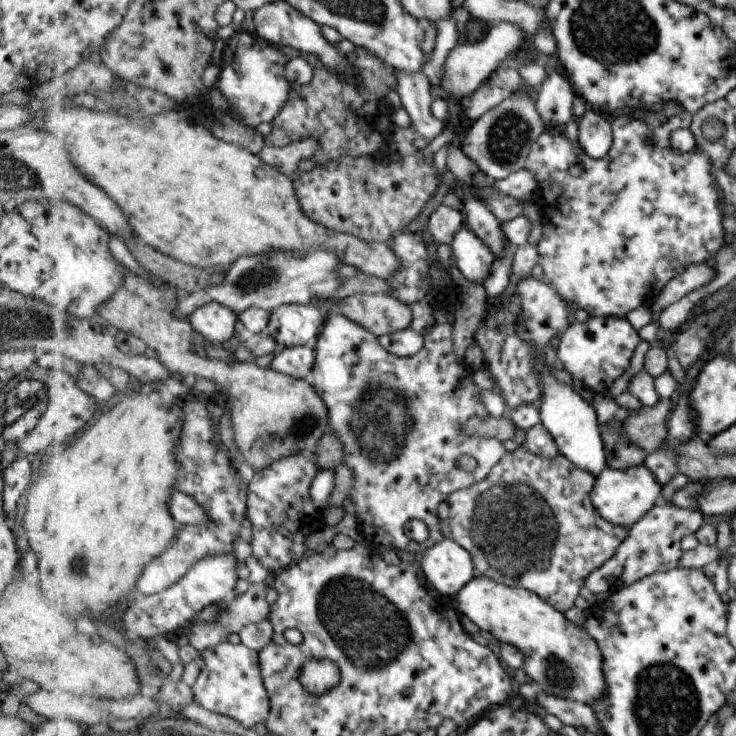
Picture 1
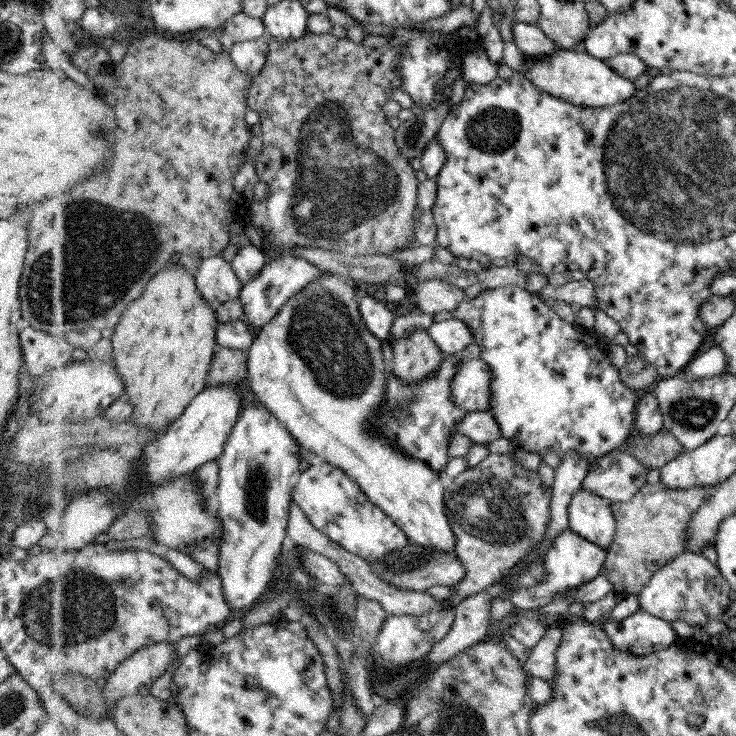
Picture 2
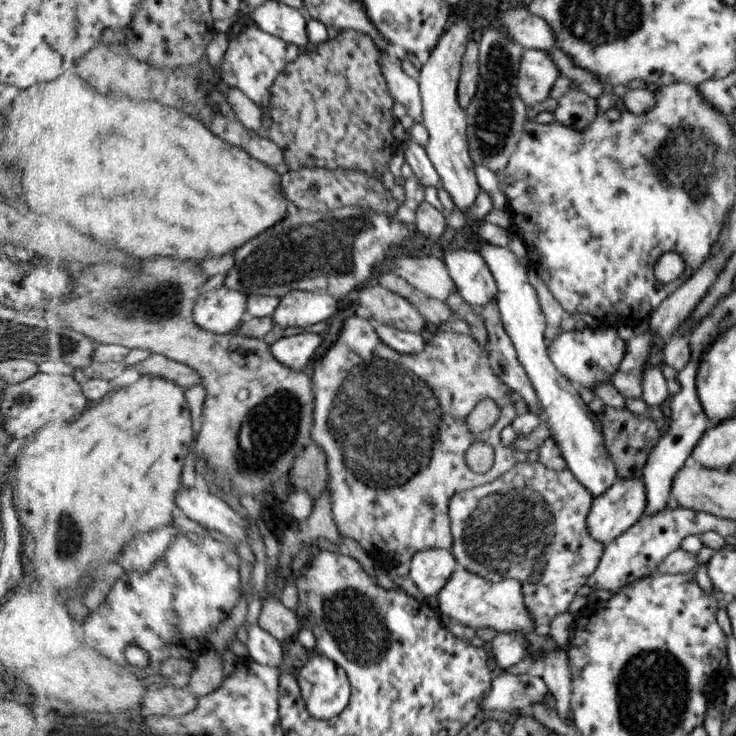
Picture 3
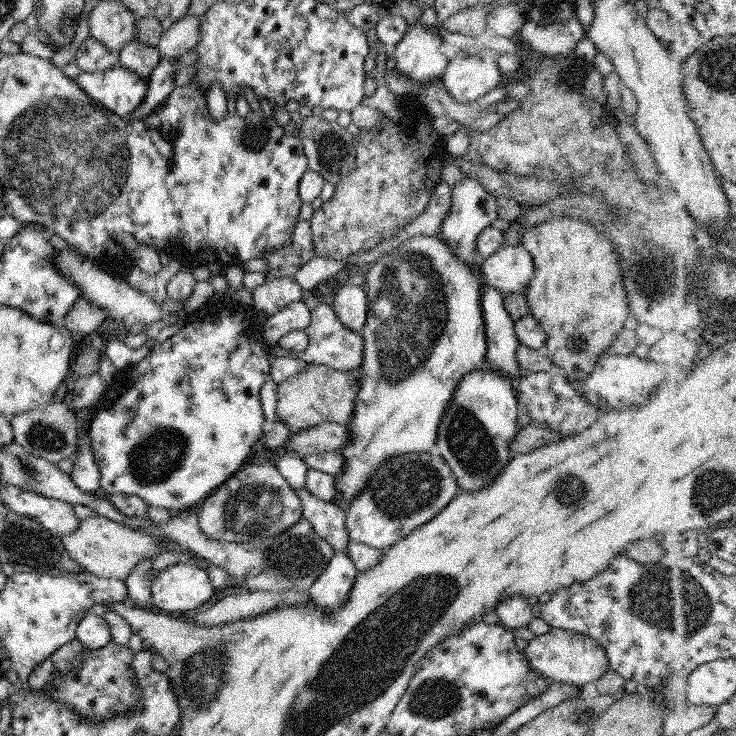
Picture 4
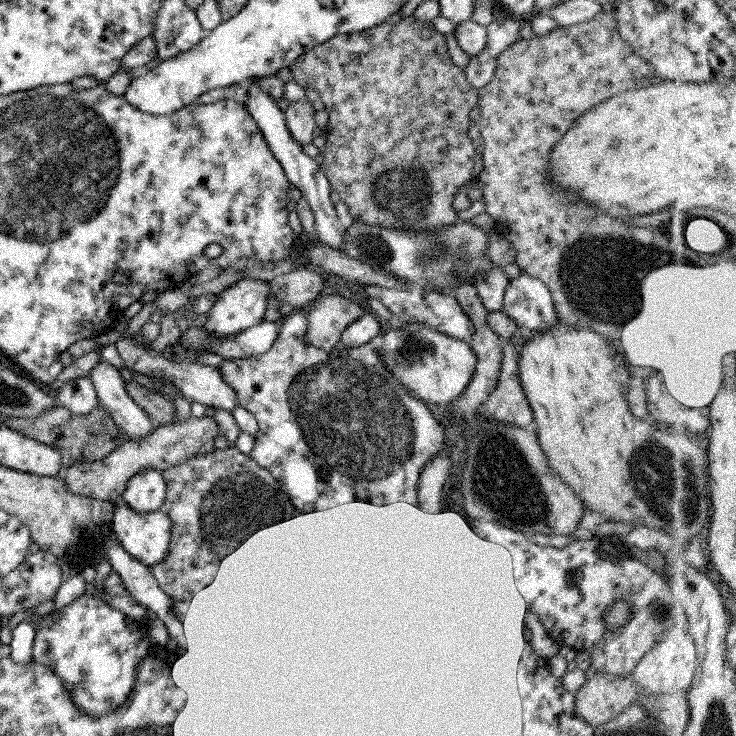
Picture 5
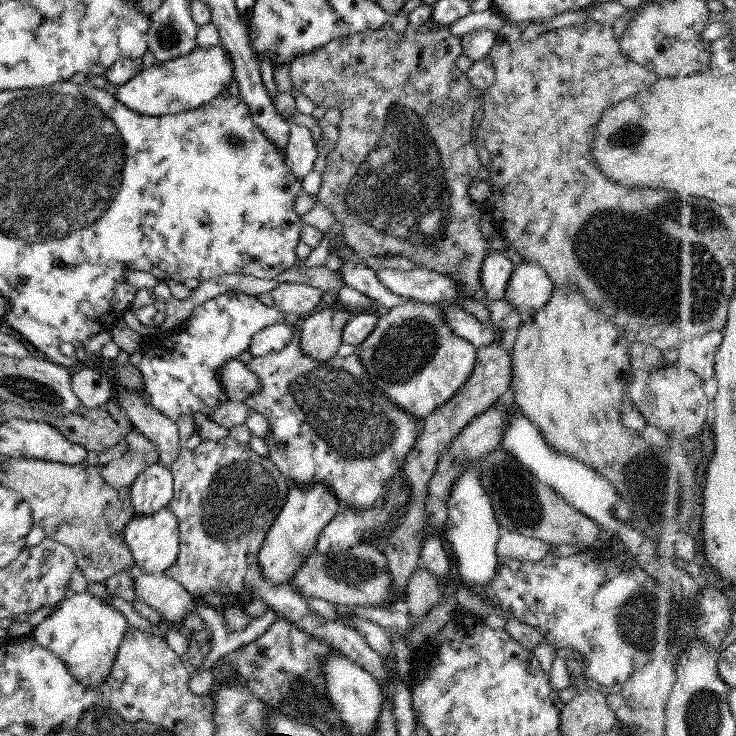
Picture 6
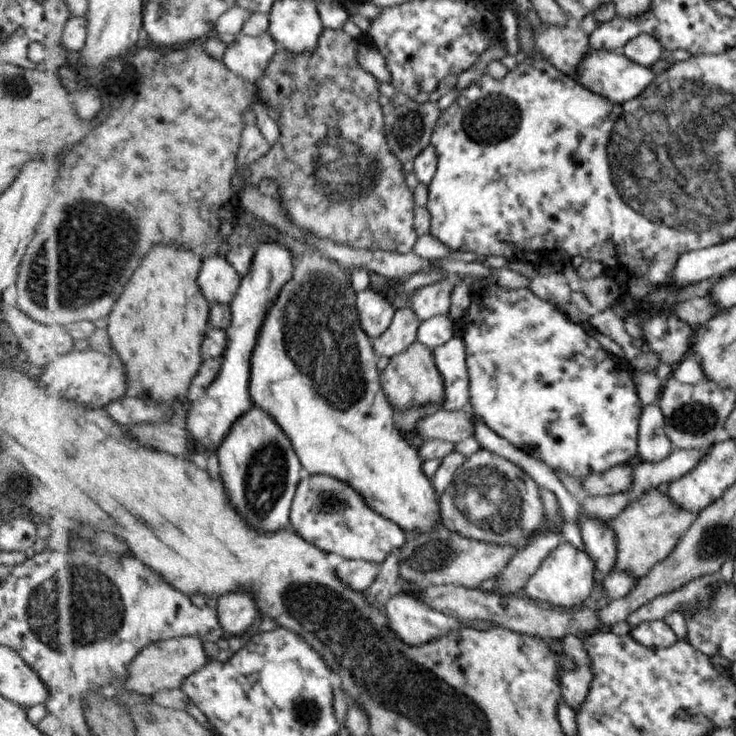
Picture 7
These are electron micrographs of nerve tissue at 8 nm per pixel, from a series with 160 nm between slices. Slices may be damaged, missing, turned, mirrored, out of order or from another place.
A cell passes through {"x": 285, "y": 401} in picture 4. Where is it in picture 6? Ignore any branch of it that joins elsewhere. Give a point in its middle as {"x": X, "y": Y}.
{"x": 319, "y": 331}

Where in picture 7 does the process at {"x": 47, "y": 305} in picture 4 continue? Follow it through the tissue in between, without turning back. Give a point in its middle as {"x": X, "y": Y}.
{"x": 734, "y": 289}

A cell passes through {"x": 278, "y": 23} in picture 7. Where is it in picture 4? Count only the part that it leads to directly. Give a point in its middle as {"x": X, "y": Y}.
{"x": 417, "y": 54}

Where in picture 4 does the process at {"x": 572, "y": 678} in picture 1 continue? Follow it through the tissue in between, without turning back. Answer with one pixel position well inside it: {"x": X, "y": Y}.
{"x": 423, "y": 327}

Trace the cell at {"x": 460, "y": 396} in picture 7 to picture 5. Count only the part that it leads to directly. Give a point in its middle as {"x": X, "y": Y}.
{"x": 200, "y": 384}

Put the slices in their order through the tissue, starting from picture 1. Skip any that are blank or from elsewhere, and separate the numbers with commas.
1, 3, 5, 6, 2, 7, 4

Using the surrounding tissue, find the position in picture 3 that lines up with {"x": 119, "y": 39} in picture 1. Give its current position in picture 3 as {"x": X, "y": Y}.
{"x": 129, "y": 29}

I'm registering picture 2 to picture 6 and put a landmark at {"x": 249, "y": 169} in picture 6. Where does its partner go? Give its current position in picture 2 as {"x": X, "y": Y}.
{"x": 485, "y": 157}

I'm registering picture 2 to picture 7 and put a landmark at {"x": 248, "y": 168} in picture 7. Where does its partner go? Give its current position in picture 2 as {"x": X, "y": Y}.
{"x": 248, "y": 172}

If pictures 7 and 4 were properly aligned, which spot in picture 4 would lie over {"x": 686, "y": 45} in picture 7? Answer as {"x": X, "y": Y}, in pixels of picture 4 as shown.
{"x": 57, "y": 53}

